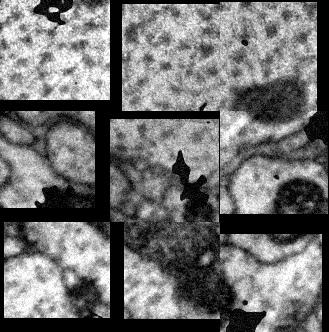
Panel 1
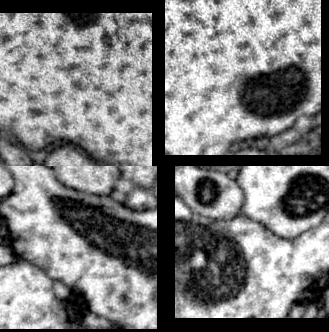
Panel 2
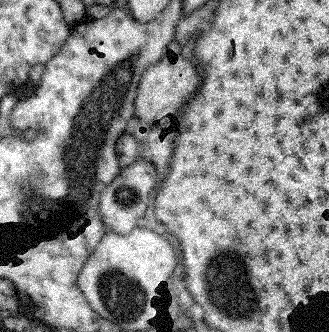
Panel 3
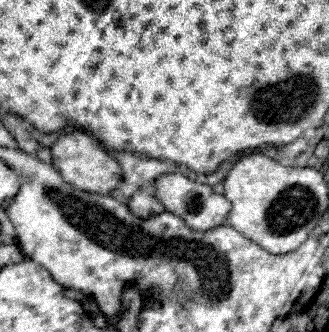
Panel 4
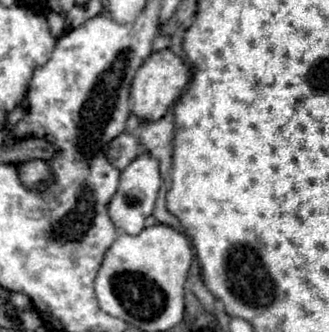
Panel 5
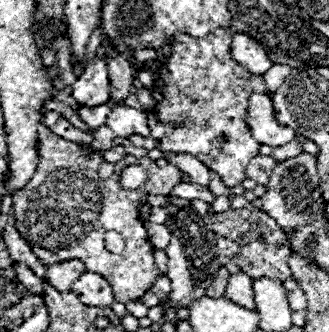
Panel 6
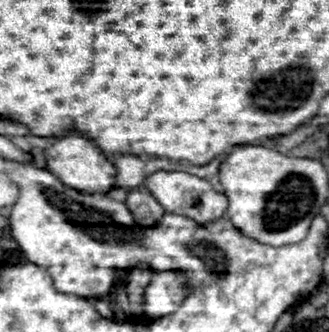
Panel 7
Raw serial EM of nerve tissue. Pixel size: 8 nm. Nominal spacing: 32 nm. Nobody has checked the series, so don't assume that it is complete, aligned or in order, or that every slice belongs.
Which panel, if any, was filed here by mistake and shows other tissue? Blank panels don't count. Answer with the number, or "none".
6

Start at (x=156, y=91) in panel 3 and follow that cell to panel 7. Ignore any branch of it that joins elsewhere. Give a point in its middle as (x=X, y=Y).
(x=80, y=165)

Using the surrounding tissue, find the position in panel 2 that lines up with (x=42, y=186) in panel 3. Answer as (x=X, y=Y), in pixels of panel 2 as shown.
(x=194, y=275)

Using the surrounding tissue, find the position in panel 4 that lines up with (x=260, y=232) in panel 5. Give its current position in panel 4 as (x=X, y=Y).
(x=244, y=81)

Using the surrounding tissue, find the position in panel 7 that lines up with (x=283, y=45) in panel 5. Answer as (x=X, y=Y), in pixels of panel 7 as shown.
(x=53, y=38)

